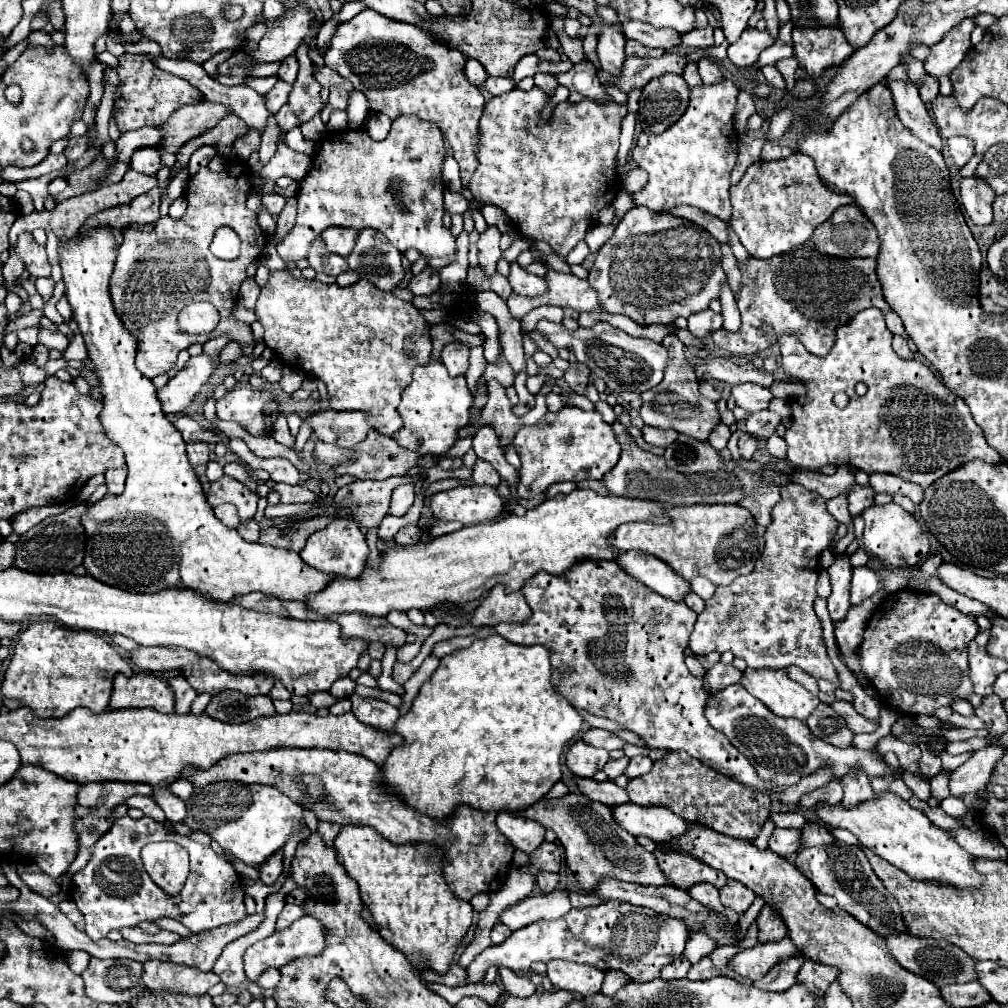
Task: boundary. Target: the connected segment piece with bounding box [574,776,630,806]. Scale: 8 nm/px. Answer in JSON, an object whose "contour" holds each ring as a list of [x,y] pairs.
{"contour":[[[574,776],[574,784],[578,786],[578,790],[588,796],[590,800],[598,800],[606,806],[618,806],[628,802],[628,792],[620,786],[616,786],[612,780],[606,782],[596,782],[594,778],[576,778]]]}

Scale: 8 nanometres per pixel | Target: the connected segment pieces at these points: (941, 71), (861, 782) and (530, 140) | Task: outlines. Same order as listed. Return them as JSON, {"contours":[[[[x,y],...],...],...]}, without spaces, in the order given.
{"contours":[[[[970,18],[962,20],[958,28],[946,32],[944,40],[940,40],[938,44],[934,44],[934,48],[930,48],[930,54],[924,60],[926,72],[940,78],[946,76],[950,70],[954,70],[970,50],[970,32],[974,30],[974,26],[976,26],[974,18]]],[[[848,772],[846,776],[842,776],[840,784],[844,788],[842,802],[846,806],[856,806],[856,804],[860,804],[864,800],[870,800],[870,796],[874,794],[866,772]]],[[[536,86],[530,92],[514,90],[516,94],[504,94],[488,100],[484,116],[480,120],[480,144],[476,150],[480,166],[470,178],[470,192],[482,204],[494,204],[504,210],[514,228],[530,240],[542,240],[552,246],[552,250],[566,258],[568,252],[584,240],[586,232],[598,224],[598,214],[604,206],[612,204],[620,192],[620,180],[616,172],[618,136],[620,122],[628,114],[626,104],[616,104],[614,100],[598,102],[584,98],[578,104],[562,102],[554,110],[554,120],[550,124],[538,124],[538,114],[546,106],[548,96]]]]}

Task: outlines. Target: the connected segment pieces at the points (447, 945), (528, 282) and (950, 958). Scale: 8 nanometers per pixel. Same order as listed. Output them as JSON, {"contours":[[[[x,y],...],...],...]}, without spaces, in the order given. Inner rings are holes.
{"contours":[[[[342,826],[334,840],[338,860],[360,886],[360,898],[370,908],[380,936],[406,952],[418,970],[446,974],[458,944],[472,924],[472,906],[454,898],[442,876],[442,852],[434,844],[396,846],[370,826]]],[[[517,262],[510,264],[508,282],[510,282],[514,294],[520,294],[520,296],[540,296],[546,292],[544,278],[528,274]]],[[[898,934],[898,936],[888,936],[886,944],[890,952],[896,956],[896,960],[910,972],[934,982],[938,988],[954,982],[970,982],[978,980],[974,976],[974,964],[976,960],[962,952],[958,946],[946,942],[946,940],[936,940],[936,938],[916,938],[910,934]]]]}

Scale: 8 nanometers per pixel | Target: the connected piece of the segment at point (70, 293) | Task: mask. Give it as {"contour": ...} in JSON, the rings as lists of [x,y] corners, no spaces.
{"contour":[[[104,226],[86,232],[82,238],[74,236],[68,242],[60,242],[60,264],[66,282],[66,298],[74,310],[72,318],[80,324],[80,334],[84,336],[88,358],[96,364],[96,374],[102,382],[100,390],[104,394],[104,410],[100,420],[108,438],[124,450],[128,464],[128,480],[124,492],[118,496],[106,494],[96,504],[88,504],[86,514],[82,514],[82,526],[86,532],[84,568],[92,578],[126,592],[158,592],[172,586],[194,588],[194,592],[206,594],[218,602],[228,602],[230,598],[248,592],[264,592],[268,596],[304,602],[306,594],[320,592],[334,576],[306,566],[304,560],[300,560],[300,556],[292,550],[278,550],[258,542],[246,542],[236,530],[226,528],[214,516],[202,484],[198,482],[198,476],[188,462],[182,434],[162,414],[162,404],[156,396],[154,384],[134,366],[136,340],[116,316],[108,292],[116,248],[118,246],[112,232]]]}

